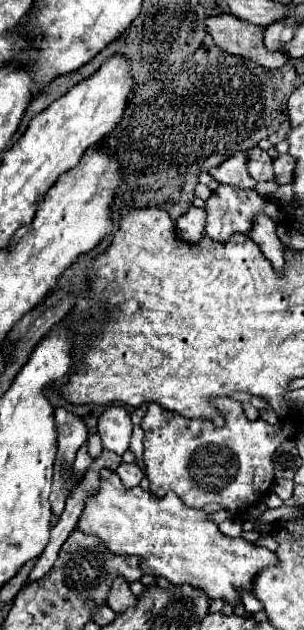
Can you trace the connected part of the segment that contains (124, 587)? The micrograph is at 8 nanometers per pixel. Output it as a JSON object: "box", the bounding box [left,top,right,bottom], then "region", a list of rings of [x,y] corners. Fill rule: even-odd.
{"box":[107,577,139,613],"region":[[[117,577],[117,579],[113,581],[111,593],[109,593],[109,597],[107,597],[107,605],[109,605],[115,613],[125,613],[129,607],[135,607],[137,601],[139,601],[139,599],[131,593],[129,583],[125,583],[121,577]]]}

